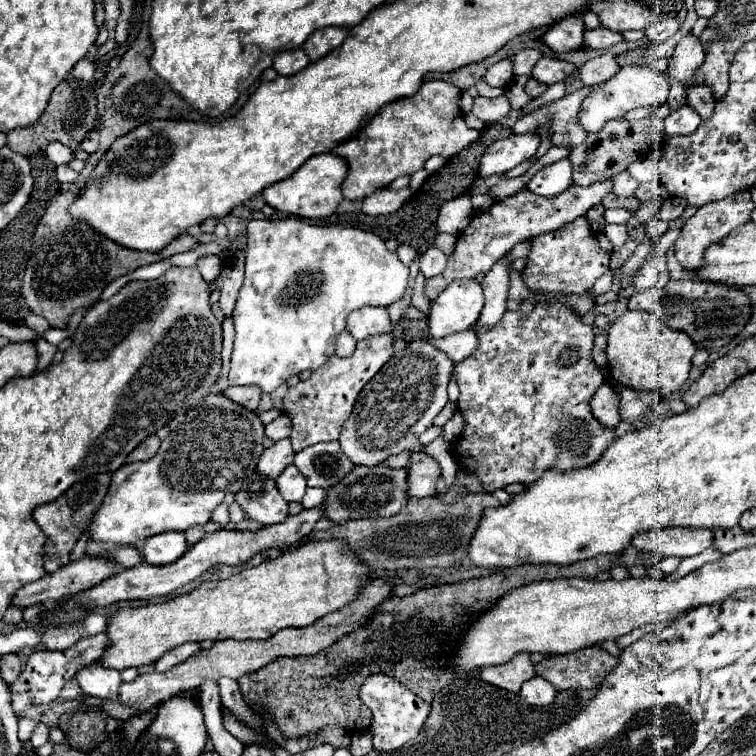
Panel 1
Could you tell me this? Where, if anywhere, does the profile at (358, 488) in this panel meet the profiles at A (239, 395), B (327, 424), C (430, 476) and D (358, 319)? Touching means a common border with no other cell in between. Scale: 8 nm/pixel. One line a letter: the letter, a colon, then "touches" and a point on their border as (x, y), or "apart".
A: apart
B: apart
C: touches (406, 482)
D: apart

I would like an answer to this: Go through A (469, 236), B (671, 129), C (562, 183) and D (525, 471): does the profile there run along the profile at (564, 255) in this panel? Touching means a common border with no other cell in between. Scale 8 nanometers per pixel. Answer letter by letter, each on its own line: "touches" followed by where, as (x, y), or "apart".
A: touches (559, 227)
B: apart
C: apart
D: touches (548, 294)

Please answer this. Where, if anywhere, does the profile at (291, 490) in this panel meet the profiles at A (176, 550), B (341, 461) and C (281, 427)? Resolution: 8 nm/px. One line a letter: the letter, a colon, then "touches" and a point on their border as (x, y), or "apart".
A: apart
B: touches (301, 474)
C: apart

